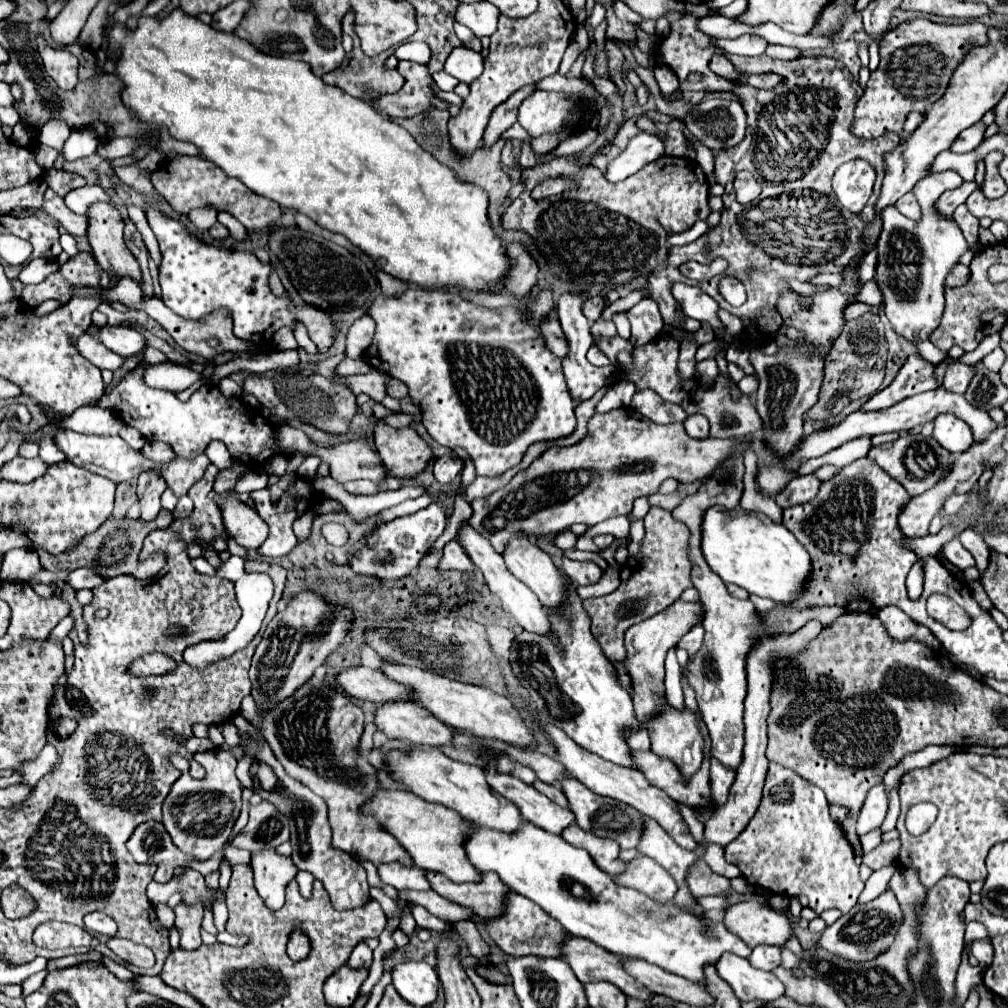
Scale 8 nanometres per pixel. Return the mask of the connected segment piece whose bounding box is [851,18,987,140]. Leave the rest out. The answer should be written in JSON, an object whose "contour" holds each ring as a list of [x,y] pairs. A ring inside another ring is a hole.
{"contour":[[[923,18],[911,20],[911,22],[903,22],[901,26],[897,26],[895,30],[885,34],[885,40],[879,44],[879,68],[875,72],[871,72],[871,78],[865,86],[863,96],[857,100],[857,108],[853,114],[853,124],[851,124],[851,132],[857,138],[877,138],[883,136],[885,132],[901,132],[905,116],[915,110],[915,112],[925,112],[929,108],[929,104],[937,102],[949,84],[949,78],[953,74],[953,70],[959,66],[959,62],[963,60],[965,52],[971,46],[985,46],[987,44],[987,26],[973,22],[973,24],[959,24],[959,26],[951,26],[951,24],[935,24]]]}

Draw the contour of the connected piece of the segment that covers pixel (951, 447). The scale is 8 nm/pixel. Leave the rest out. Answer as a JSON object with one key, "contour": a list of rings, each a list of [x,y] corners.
{"contour":[[[941,414],[941,416],[935,418],[933,438],[945,450],[949,450],[953,454],[959,454],[959,452],[969,450],[971,444],[975,442],[971,428],[963,420],[959,420],[959,418],[951,416],[951,414]]]}

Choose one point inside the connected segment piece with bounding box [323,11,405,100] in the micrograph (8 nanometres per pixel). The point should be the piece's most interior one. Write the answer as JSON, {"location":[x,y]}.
{"location":[367,78]}

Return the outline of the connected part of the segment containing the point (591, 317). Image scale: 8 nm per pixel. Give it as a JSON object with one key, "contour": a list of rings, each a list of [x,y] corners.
{"contour":[[[591,296],[583,304],[583,310],[585,310],[585,316],[589,322],[595,322],[601,316],[603,308],[605,308],[605,302],[601,300],[601,296]]]}

